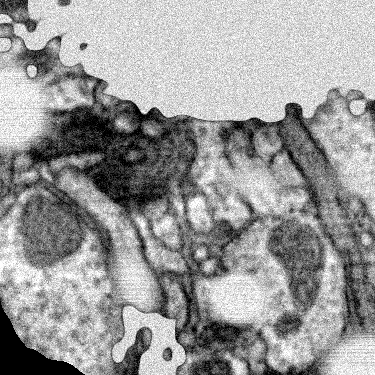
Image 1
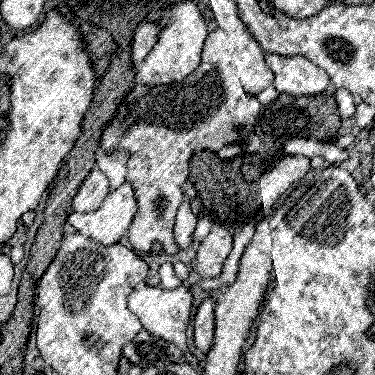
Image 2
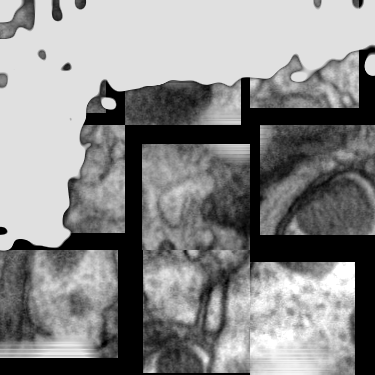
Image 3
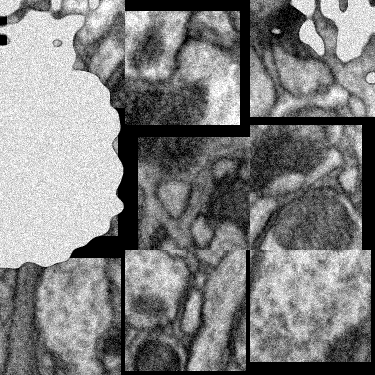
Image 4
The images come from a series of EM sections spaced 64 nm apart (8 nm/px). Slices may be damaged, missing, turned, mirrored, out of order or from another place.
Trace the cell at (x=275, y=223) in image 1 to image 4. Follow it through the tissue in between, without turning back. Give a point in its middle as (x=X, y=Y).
(x=74, y=298)

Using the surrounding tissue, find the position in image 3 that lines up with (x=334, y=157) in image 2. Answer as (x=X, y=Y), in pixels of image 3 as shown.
(x=350, y=160)

